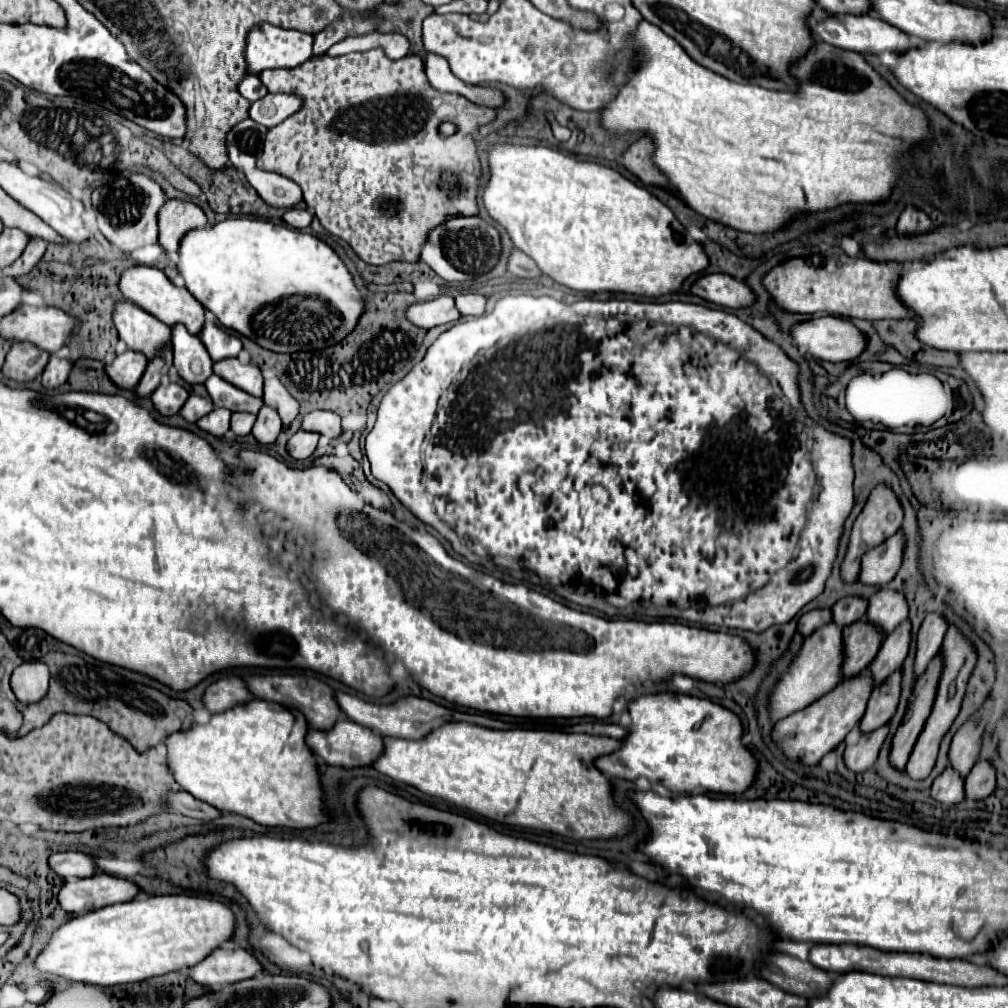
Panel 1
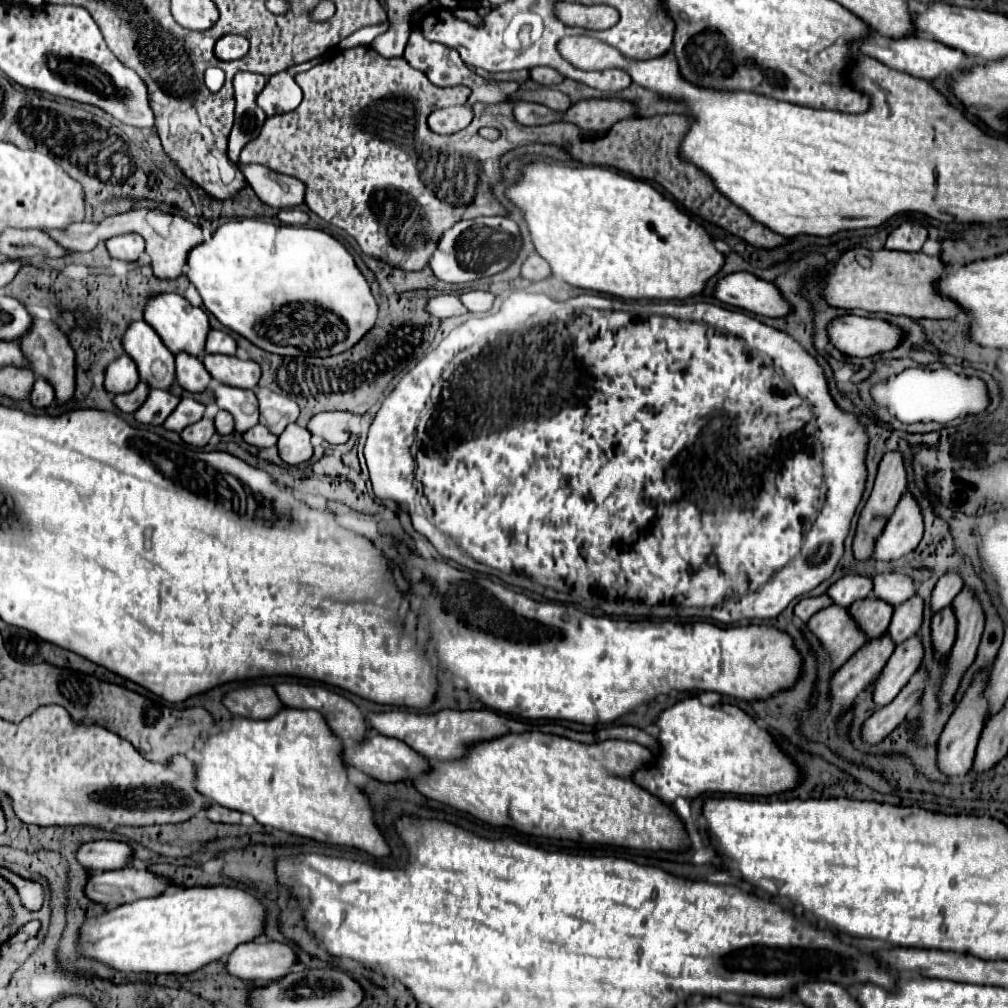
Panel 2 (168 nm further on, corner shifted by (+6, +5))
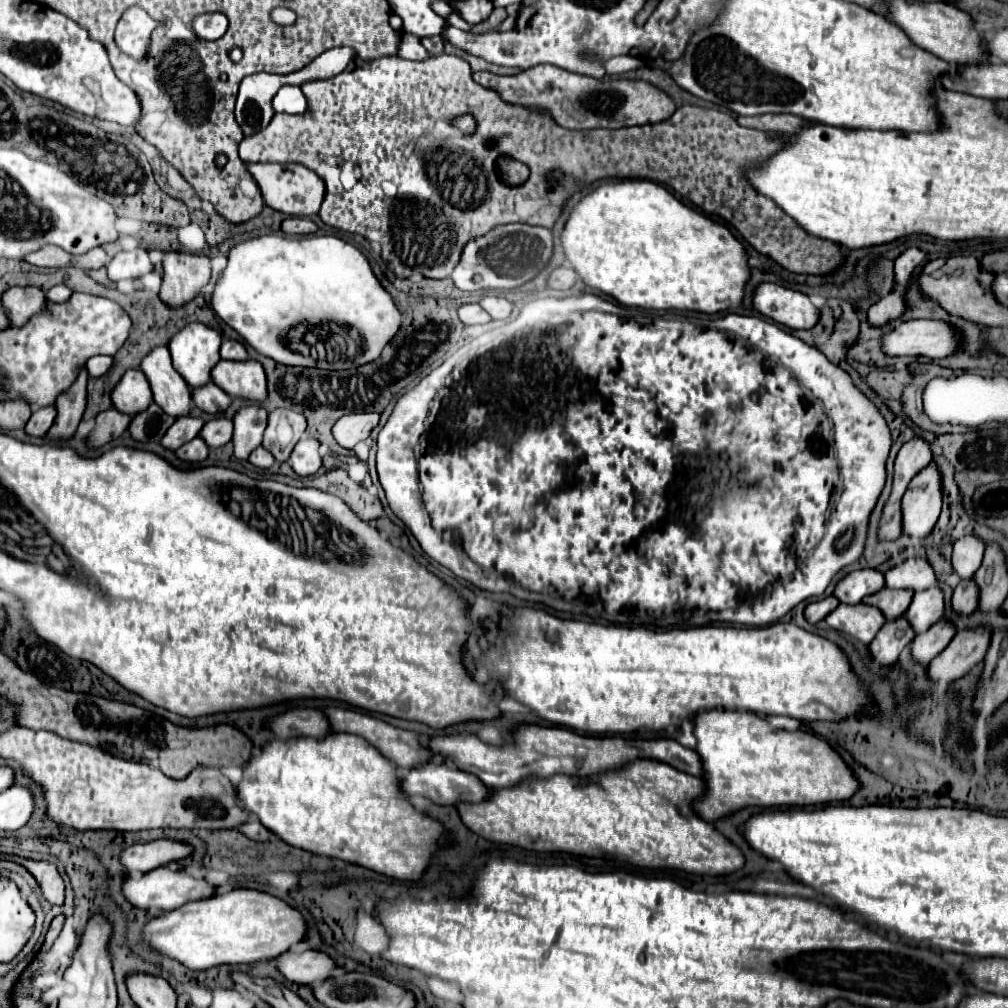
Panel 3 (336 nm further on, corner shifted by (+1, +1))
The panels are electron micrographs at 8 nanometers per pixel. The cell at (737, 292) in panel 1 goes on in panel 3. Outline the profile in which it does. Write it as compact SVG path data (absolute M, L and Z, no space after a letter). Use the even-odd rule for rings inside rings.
M776 283L756 285L752 305L758 313L790 329L810 329L818 321L818 309L804 293Z

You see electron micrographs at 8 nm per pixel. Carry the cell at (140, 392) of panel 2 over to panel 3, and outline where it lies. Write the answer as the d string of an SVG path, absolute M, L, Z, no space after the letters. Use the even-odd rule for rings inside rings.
M108 409L108 411L102 411L98 417L96 417L96 427L92 429L92 433L88 435L88 443L92 447L102 447L104 443L120 437L130 421L132 421L134 415L126 415L126 413L120 413L118 409Z

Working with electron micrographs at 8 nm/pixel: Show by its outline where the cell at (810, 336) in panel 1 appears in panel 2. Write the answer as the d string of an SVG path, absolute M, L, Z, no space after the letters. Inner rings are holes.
M843 315L829 323L831 343L851 357L871 357L901 345L903 331L899 325L883 319Z

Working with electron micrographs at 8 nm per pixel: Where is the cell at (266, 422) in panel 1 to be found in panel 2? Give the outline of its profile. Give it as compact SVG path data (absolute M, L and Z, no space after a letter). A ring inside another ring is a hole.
M261 423L255 425L255 429L249 429L249 431L243 435L243 441L249 443L249 445L253 445L253 447L259 447L259 449L277 445L277 437L275 437L267 427L263 427Z

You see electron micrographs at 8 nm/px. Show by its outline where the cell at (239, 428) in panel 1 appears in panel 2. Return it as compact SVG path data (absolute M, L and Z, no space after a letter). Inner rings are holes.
M219 411L219 413L215 415L215 429L217 429L219 435L229 435L229 433L233 433L233 417L231 417L231 413Z

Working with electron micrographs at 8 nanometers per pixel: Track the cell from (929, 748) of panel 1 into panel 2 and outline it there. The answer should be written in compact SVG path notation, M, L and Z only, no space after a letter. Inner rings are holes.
M963 587L961 593L955 597L953 609L957 615L957 639L951 651L951 673L945 679L941 695L939 695L941 703L949 703L953 699L963 671L975 659L977 645L981 641L981 633L985 627L983 605L969 587Z

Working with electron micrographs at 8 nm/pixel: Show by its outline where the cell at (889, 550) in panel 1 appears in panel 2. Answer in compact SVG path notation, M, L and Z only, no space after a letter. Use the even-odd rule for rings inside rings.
M905 491L895 507L895 513L889 517L887 527L877 539L873 557L881 561L899 559L911 553L923 537L923 515L917 499Z

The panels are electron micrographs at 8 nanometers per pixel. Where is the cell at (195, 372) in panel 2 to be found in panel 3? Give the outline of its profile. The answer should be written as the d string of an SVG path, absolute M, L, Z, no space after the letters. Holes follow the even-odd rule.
M208 381L202 387L194 387L192 399L206 413L220 413L230 405L230 395L224 393L214 381Z

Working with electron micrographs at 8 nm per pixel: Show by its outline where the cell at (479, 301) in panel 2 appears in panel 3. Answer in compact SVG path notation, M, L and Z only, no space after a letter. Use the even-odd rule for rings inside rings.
M486 295L480 299L480 307L492 317L492 319L506 319L512 313L512 303L504 297Z

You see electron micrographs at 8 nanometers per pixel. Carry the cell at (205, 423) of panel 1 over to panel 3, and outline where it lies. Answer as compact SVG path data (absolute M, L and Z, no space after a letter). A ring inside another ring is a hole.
M194 437L192 441L188 441L186 445L182 445L176 455L184 461L202 461L208 457L208 445L204 443L202 437Z

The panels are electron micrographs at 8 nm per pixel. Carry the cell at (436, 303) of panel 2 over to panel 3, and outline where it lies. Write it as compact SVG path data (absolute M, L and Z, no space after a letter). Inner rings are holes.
M466 303L458 307L458 317L464 325L476 325L476 323L488 323L490 317L488 313L484 313L484 309L480 309L478 303Z

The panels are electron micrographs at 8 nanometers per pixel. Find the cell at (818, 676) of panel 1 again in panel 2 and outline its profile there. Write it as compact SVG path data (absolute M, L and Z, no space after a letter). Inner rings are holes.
M831 605L815 613L807 621L807 625L829 649L835 669L839 669L867 641L863 629L859 629L859 625L855 623L855 619L851 619L847 609L839 605Z

